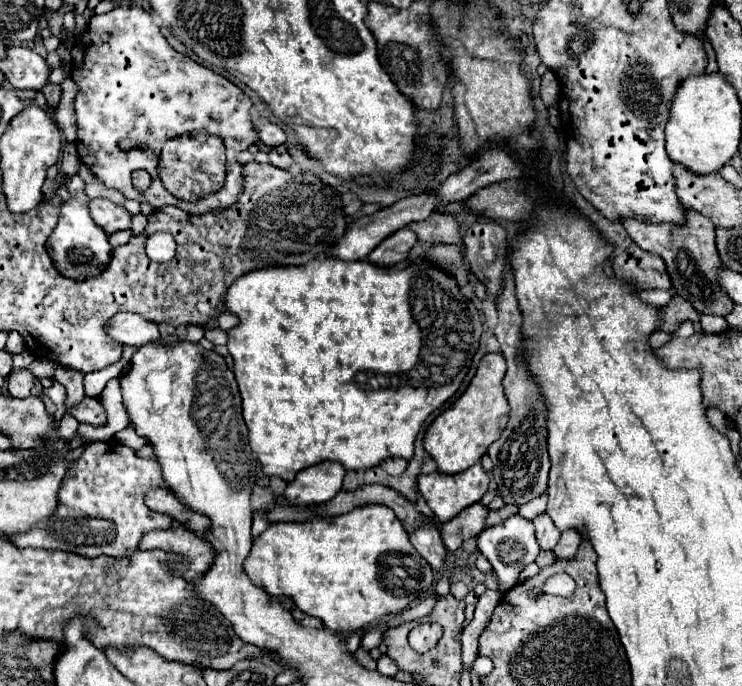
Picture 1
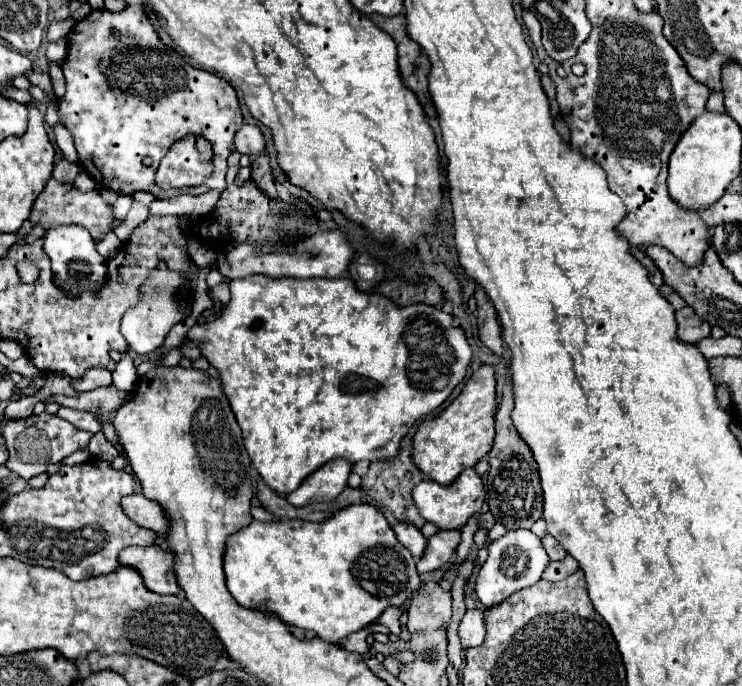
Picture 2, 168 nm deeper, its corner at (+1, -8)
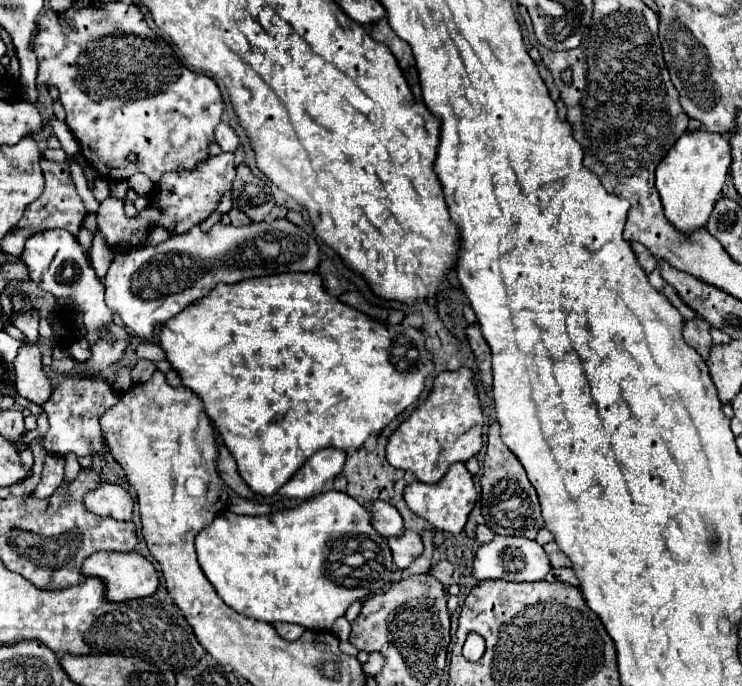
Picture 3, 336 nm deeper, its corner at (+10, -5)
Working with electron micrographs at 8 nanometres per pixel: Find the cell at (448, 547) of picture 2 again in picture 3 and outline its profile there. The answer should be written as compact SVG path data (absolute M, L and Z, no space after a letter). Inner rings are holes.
M405 531L399 537L389 537L387 543L393 553L393 563L397 565L397 569L407 569L423 553L421 535L415 531Z

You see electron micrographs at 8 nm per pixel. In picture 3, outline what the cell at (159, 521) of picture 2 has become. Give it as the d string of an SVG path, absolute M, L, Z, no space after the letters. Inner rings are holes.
M99 485L85 493L85 509L95 515L129 521L133 515L133 499L121 485Z

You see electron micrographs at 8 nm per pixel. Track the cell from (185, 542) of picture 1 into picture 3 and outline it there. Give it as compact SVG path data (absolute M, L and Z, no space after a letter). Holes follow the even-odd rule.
M131 551L131 553L93 553L81 565L81 575L83 577L99 577L101 583L105 585L103 597L105 597L105 601L111 601L111 603L149 597L157 591L157 585L159 585L155 567L135 551Z

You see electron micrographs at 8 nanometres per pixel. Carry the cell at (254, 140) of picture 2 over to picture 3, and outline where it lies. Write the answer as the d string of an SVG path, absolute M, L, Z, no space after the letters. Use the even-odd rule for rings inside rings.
M219 123L219 125L215 127L215 141L219 143L219 147L221 147L223 151L235 153L235 149L239 147L239 139L237 139L235 131L233 131L227 123Z

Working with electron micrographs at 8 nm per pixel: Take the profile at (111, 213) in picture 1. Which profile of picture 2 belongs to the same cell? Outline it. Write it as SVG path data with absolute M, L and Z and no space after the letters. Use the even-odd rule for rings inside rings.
M50 178L44 192L38 196L38 200L32 206L30 220L32 224L42 224L46 228L54 228L60 224L80 224L88 228L96 240L102 240L108 232L112 232L114 214L112 208L104 200L100 200L100 194L96 190L82 194L72 184L58 184L54 178Z

